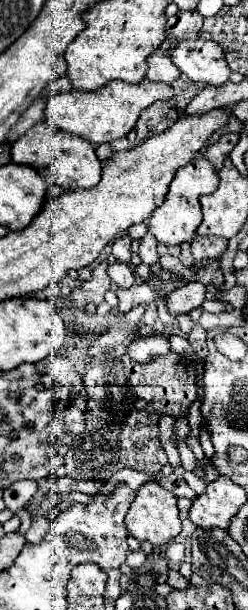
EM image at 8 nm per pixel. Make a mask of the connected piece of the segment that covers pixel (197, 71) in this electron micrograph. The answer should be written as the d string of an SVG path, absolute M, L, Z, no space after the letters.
M205 38L181 40L169 54L175 66L195 82L225 84L229 80L229 66L223 56L223 48Z

